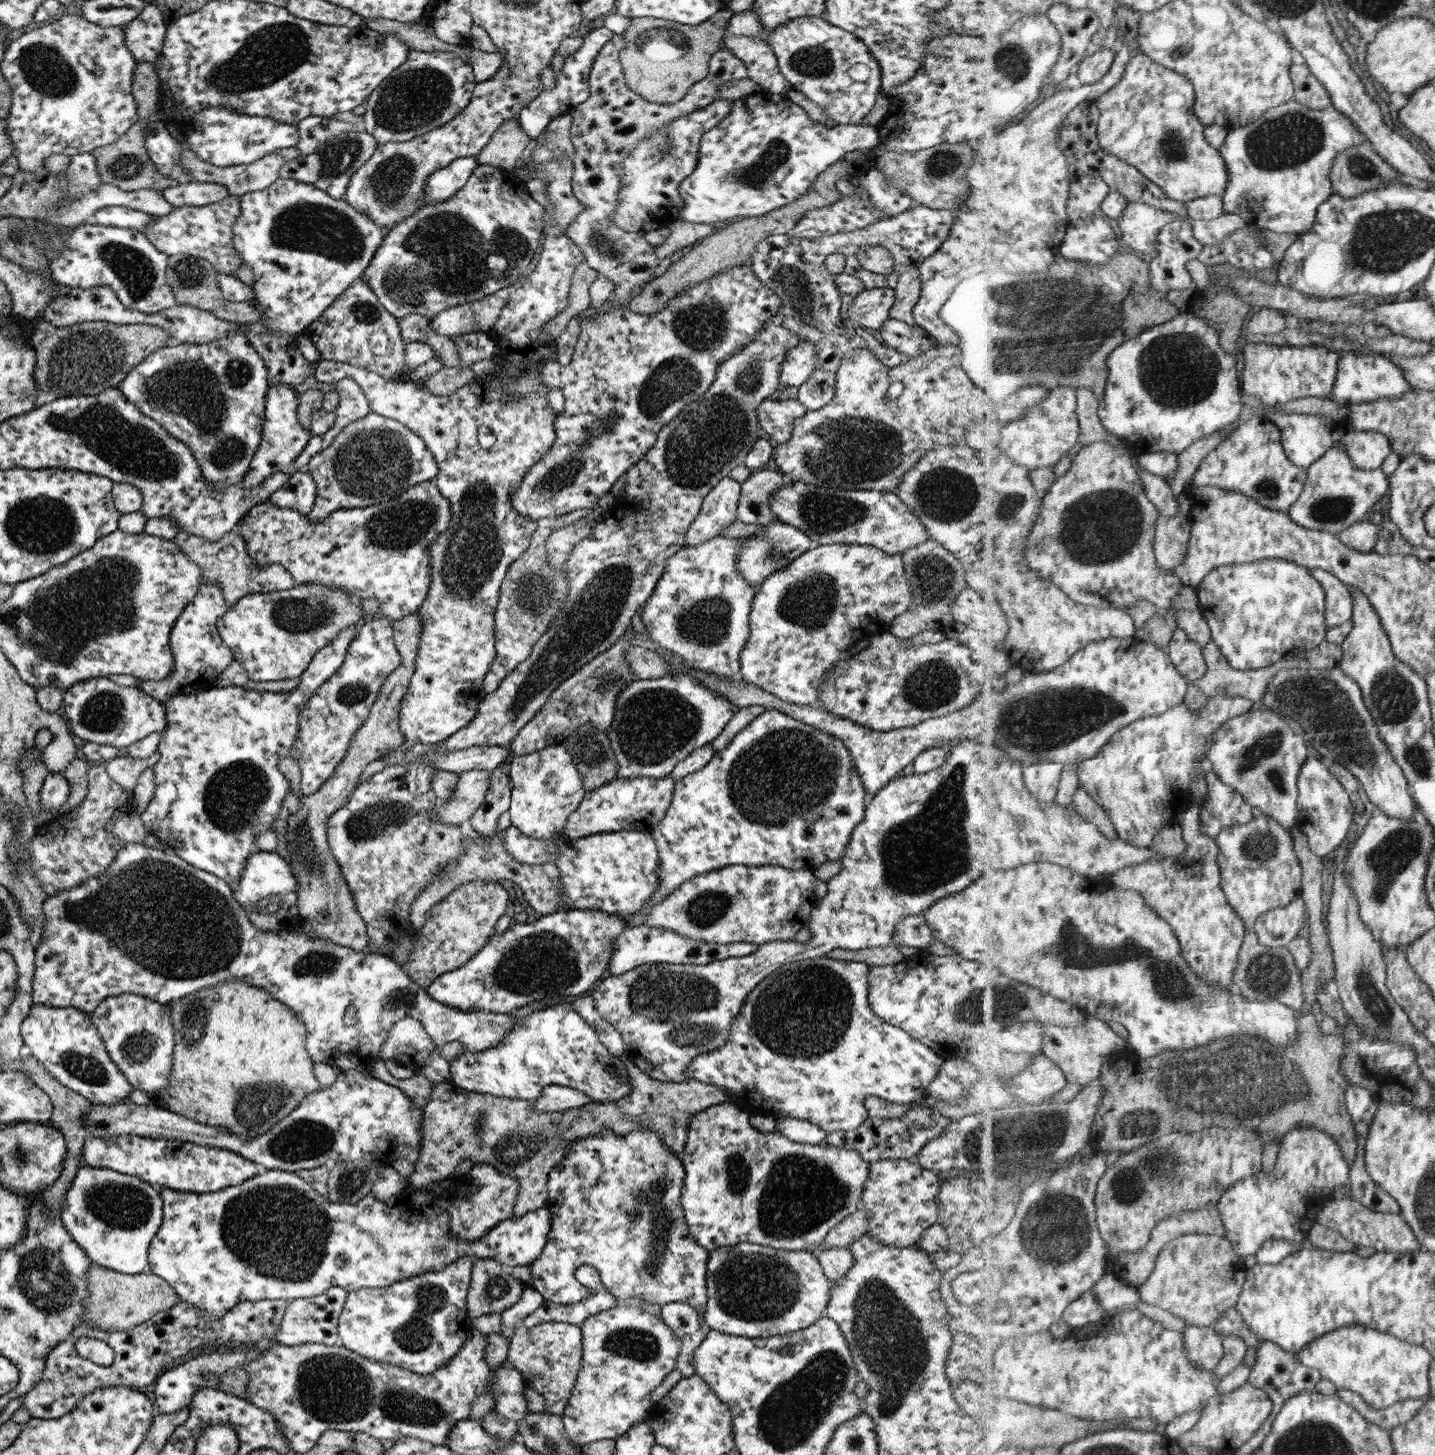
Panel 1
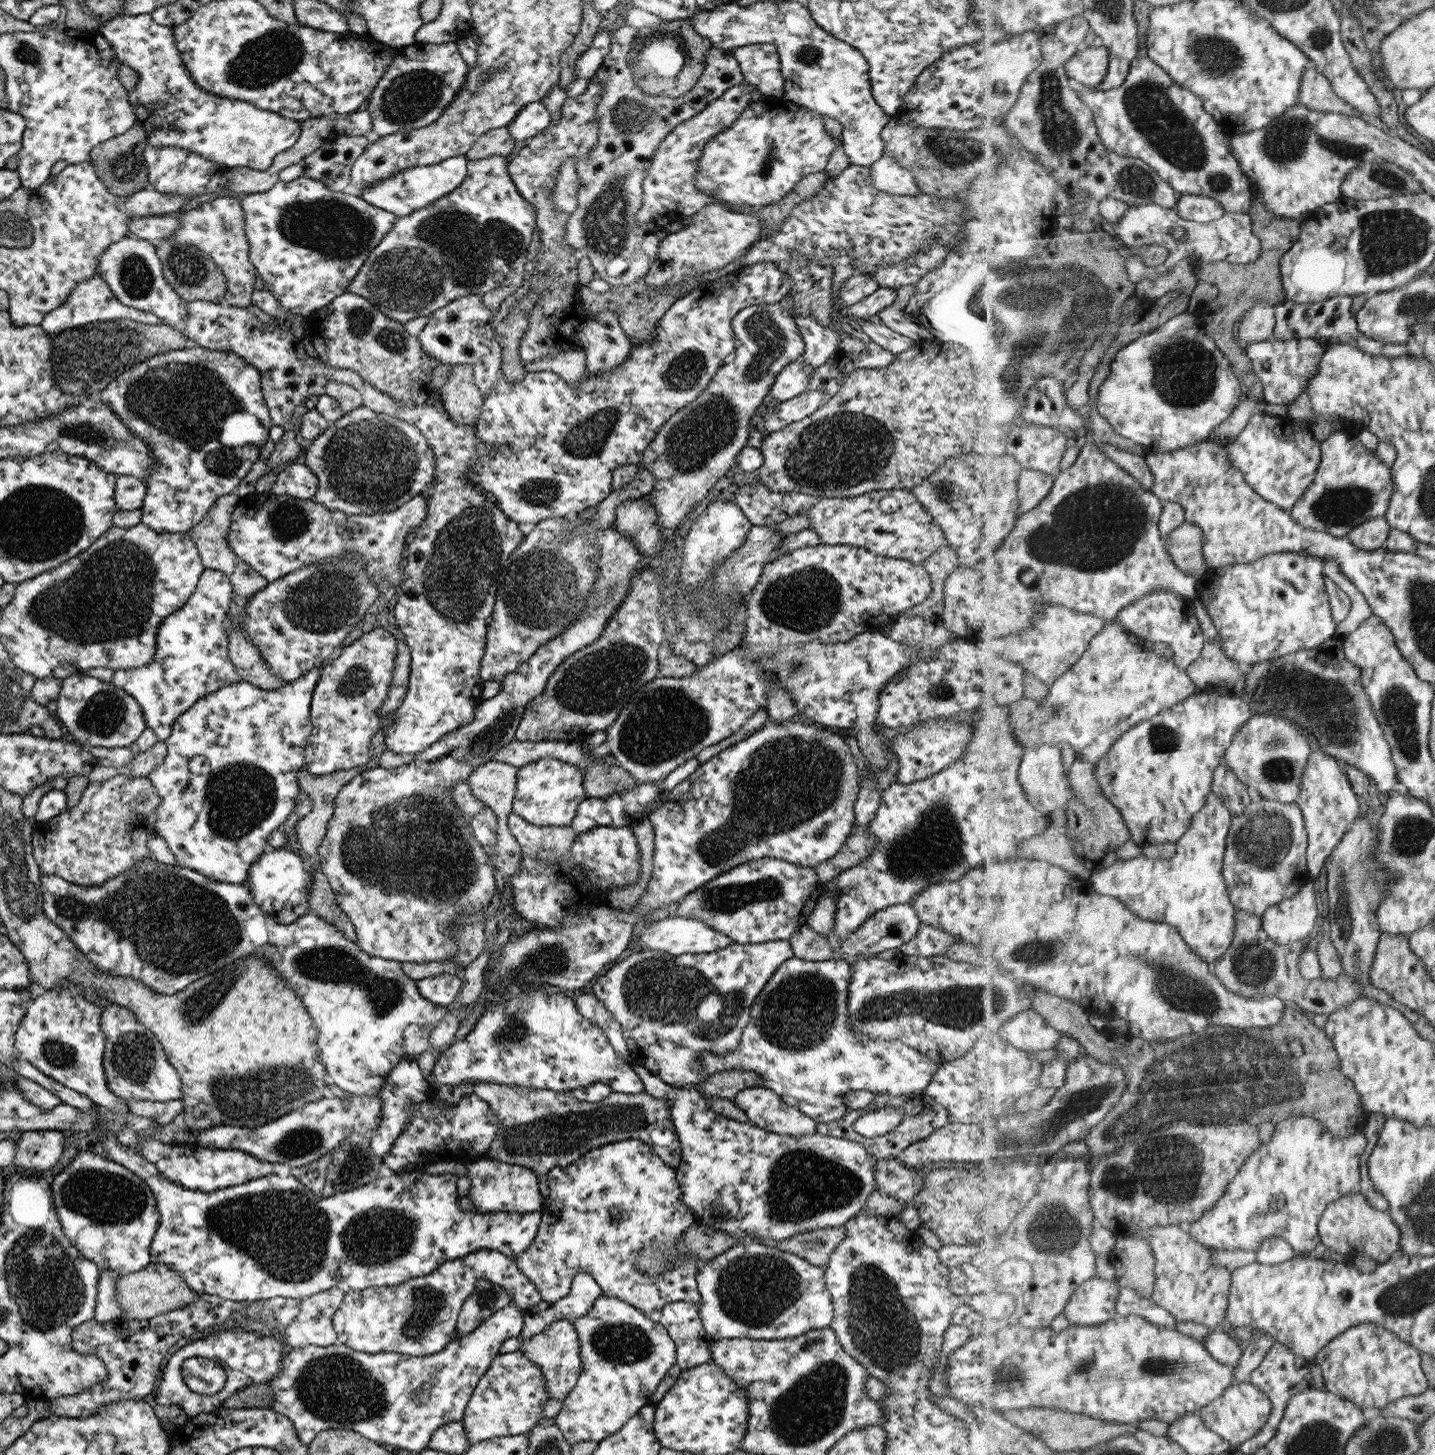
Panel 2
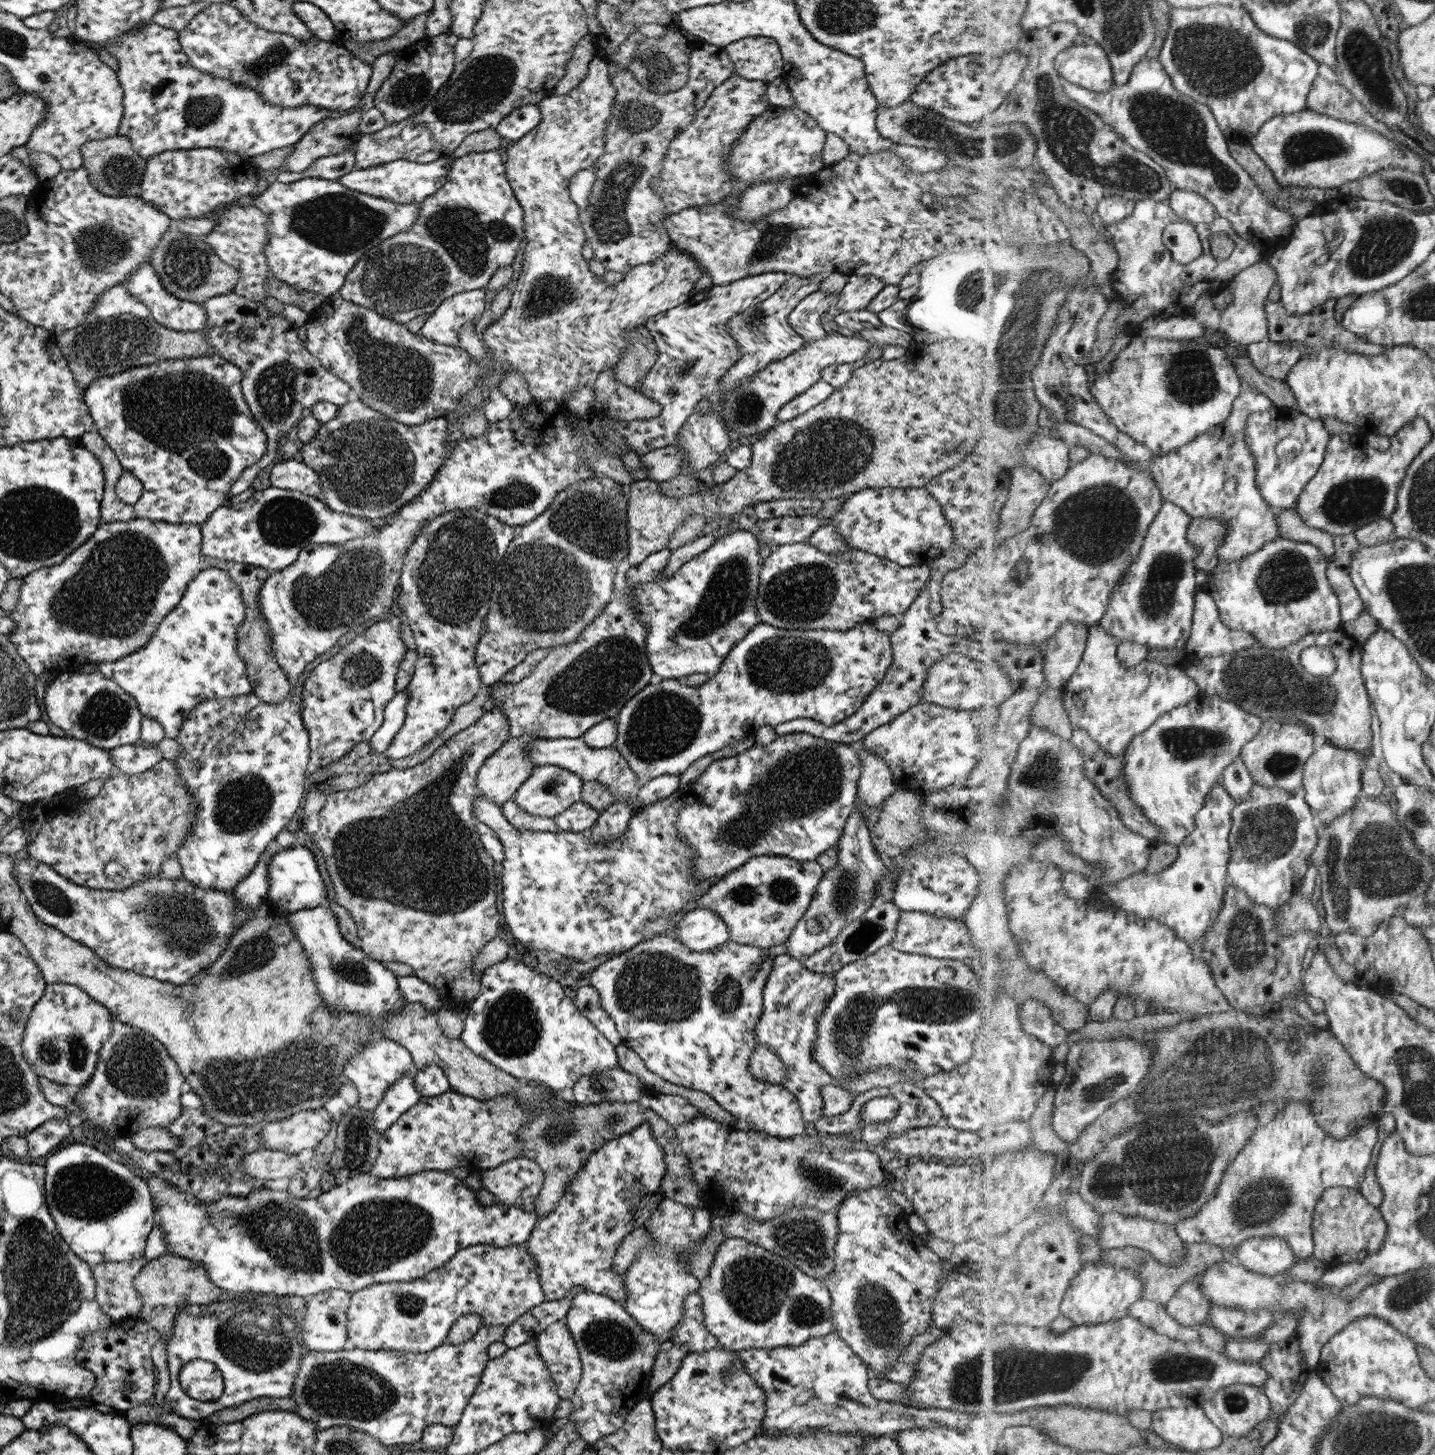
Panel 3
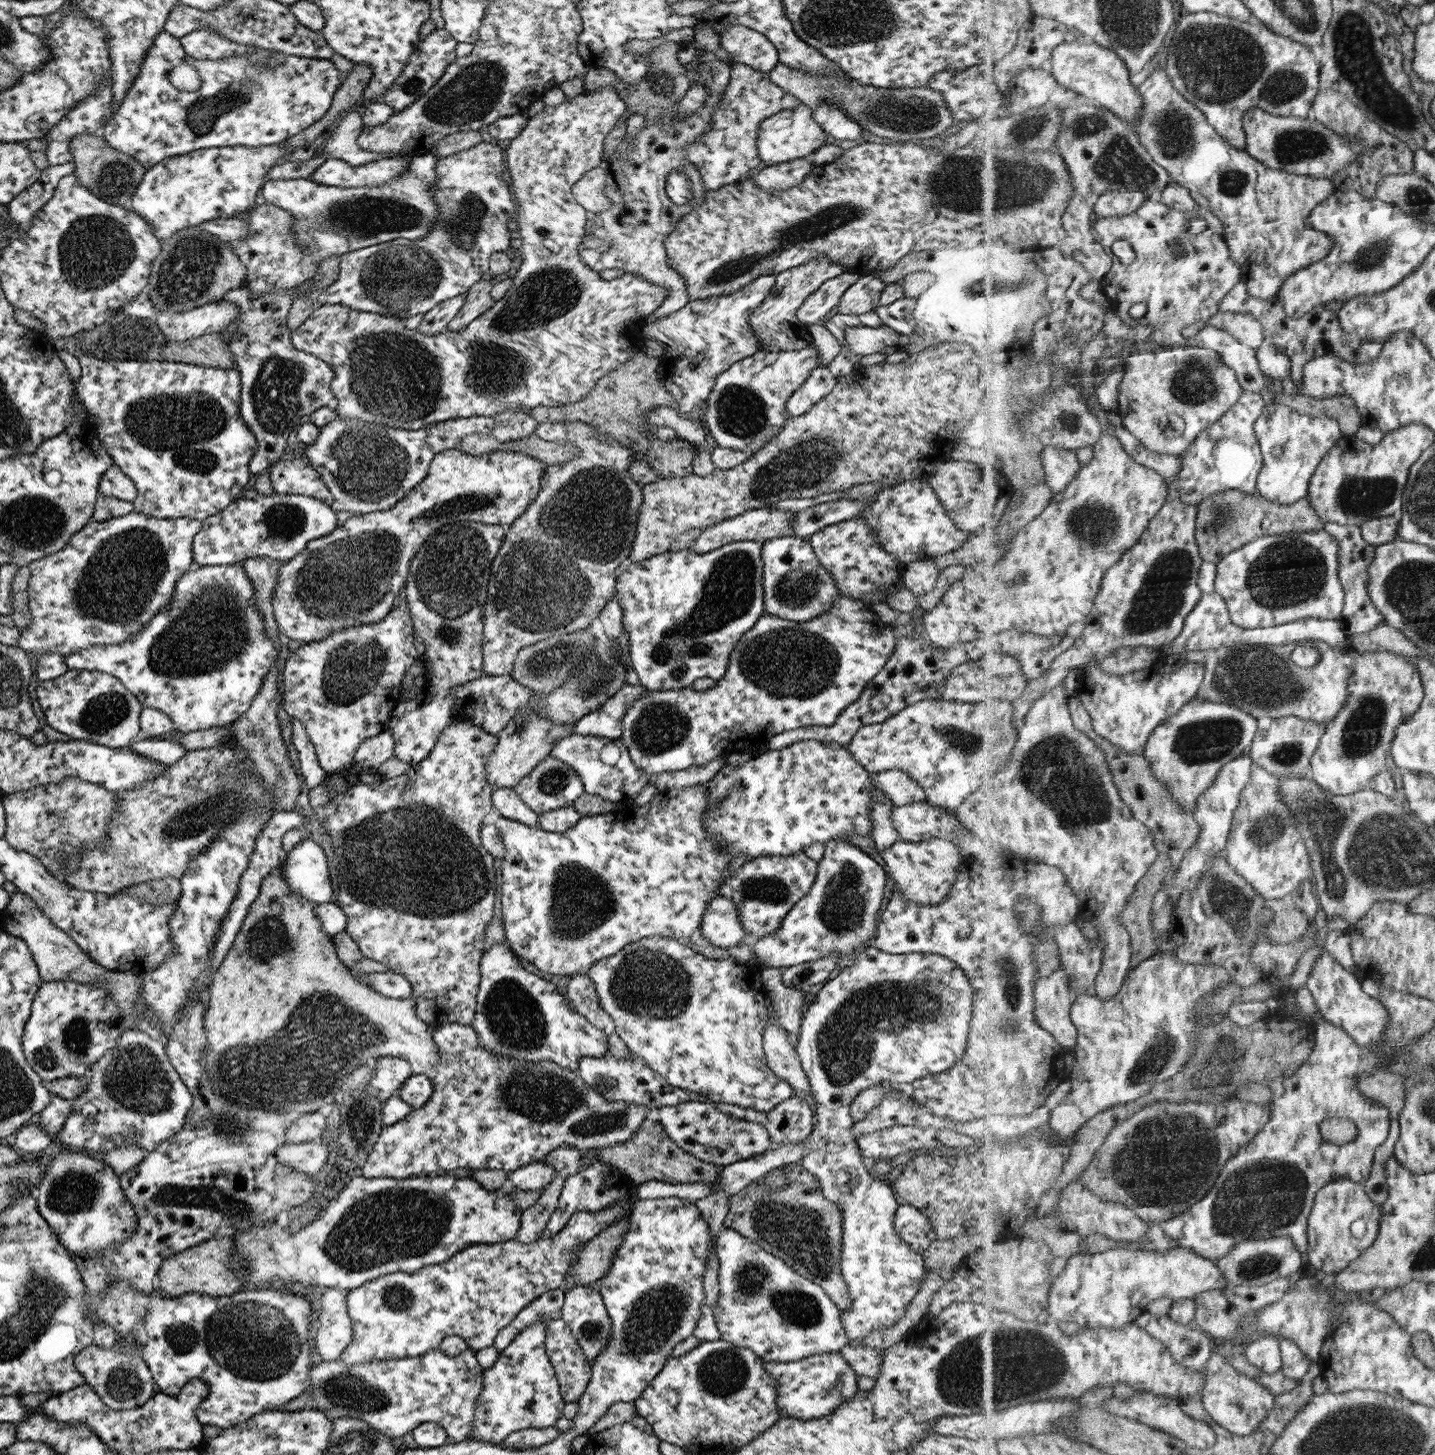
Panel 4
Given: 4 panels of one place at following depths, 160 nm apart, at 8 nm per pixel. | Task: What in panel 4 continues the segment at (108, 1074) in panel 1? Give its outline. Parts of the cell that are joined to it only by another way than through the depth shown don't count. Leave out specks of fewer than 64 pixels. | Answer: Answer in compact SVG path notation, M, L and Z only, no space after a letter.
M69 979L42 981L32 998L30 1016L22 1030L20 1045L26 1063L40 1080L86 1076L91 1065L116 1043L123 1030L118 1004L106 995L103 987Z

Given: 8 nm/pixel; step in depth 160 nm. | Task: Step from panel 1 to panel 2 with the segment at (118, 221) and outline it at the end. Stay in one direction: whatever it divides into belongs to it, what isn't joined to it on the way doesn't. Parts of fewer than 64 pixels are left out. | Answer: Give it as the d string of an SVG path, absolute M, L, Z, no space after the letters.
M167 215L138 216L138 218L130 218L126 227L130 236L154 242L170 236L172 230L180 227L180 220Z

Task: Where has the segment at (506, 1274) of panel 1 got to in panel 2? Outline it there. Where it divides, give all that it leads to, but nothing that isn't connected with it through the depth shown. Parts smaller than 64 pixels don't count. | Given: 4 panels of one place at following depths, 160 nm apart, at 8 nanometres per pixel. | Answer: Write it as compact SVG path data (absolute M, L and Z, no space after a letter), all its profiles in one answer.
M482 1278L475 1281L475 1289L460 1306L455 1323L457 1336L473 1332L486 1318L496 1310L509 1304L507 1293Z

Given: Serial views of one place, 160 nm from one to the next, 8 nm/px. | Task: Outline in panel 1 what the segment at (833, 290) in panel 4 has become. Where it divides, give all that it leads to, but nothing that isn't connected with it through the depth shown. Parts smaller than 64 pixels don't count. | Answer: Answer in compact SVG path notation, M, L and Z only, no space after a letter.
M799 341L785 355L780 366L780 382L785 386L802 385L814 371L818 348L813 342Z

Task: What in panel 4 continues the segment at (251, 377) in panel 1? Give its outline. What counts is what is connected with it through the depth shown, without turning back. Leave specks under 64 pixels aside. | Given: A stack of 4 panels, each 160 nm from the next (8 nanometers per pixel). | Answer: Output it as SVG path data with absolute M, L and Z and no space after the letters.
M67 336L50 340L56 351L64 350L78 360L81 376L78 386L75 387L75 395L87 414L95 414L97 419L92 424L96 430L97 440L103 445L114 466L119 467L129 480L135 485L136 495L132 500L133 511L160 519L176 519L179 517L189 517L193 520L200 520L223 510L233 499L239 496L243 490L252 482L252 476L248 471L248 462L256 447L255 437L249 432L243 419L240 417L239 394L240 375L231 368L209 368L207 366L190 365L181 362L169 362L160 360L111 360L102 359L88 355L80 340Z

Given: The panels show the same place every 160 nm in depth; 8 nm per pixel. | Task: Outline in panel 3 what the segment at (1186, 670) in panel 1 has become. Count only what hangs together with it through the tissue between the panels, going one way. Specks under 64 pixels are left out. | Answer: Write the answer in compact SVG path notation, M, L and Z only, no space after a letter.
M1169 501L1162 504L1162 510L1155 517L1154 523L1151 524L1150 531L1147 533L1143 550L1126 570L1126 575L1119 580L1113 591L1110 607L1099 622L1120 643L1129 641L1162 650L1175 648L1185 650L1192 633L1196 595L1200 589L1197 580L1199 570L1196 567L1197 546L1193 546L1187 540L1192 519L1190 513L1178 504Z

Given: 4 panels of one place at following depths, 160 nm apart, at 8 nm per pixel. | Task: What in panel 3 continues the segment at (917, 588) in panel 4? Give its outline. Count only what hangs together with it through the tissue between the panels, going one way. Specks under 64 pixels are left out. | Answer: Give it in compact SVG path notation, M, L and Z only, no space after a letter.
M923 587L914 601L907 607L905 612L899 616L899 626L890 633L890 647L892 650L892 661L881 682L866 696L853 714L840 720L837 724L825 726L820 722L809 718L794 718L778 724L774 728L776 736L791 734L792 732L804 732L823 741L846 743L857 745L857 743L868 732L875 730L882 724L887 724L898 714L905 712L910 706L920 702L922 695L922 684L927 671L938 660L948 654L964 654L973 660L997 660L1003 652L999 641L971 642L969 639L955 636L946 637L937 632L934 615L928 611L928 592Z

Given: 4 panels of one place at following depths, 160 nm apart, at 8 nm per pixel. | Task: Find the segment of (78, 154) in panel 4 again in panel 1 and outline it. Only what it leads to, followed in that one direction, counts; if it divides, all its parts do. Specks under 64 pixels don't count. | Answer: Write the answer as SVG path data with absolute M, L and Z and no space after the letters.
M149 116L143 122L135 122L111 144L95 148L90 152L93 155L96 174L100 178L101 183L112 184L125 192L141 189L162 191L163 189L177 185L176 181L163 176L147 156L142 127L153 118L154 116Z

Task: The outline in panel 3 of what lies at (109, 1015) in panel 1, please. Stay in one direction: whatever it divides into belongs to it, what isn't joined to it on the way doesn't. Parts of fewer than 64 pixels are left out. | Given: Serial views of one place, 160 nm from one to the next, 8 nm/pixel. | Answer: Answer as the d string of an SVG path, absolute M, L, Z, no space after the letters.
M113 1018L111 1034L99 1049L98 1059L90 1079L78 1089L73 1089L73 1097L68 1106L69 1114L77 1116L79 1126L86 1136L94 1130L102 1130L108 1140L129 1137L144 1128L167 1128L180 1114L180 1094L185 1089L183 1075L168 1055L166 1048L148 1032L127 1026Z

